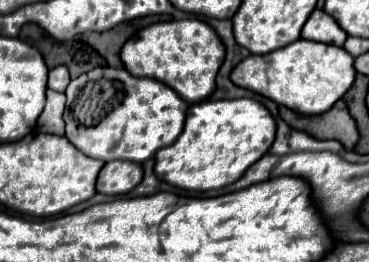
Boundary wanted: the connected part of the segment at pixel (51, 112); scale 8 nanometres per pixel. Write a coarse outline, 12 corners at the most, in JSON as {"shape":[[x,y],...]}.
{"shape":[[47,90],[37,130],[65,134],[65,94]]}

